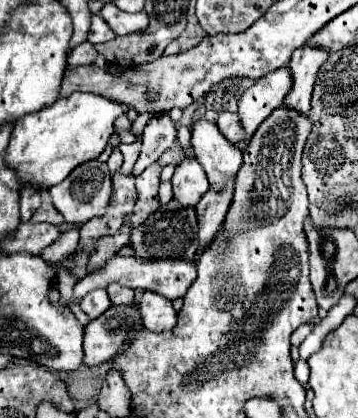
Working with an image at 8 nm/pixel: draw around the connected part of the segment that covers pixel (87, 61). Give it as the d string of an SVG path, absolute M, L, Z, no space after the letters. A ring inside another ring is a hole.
M85 41L85 43L81 43L81 45L71 49L71 53L67 57L67 63L73 65L73 67L77 67L77 65L91 65L95 61L95 57L97 57L95 47L89 45L89 41Z

